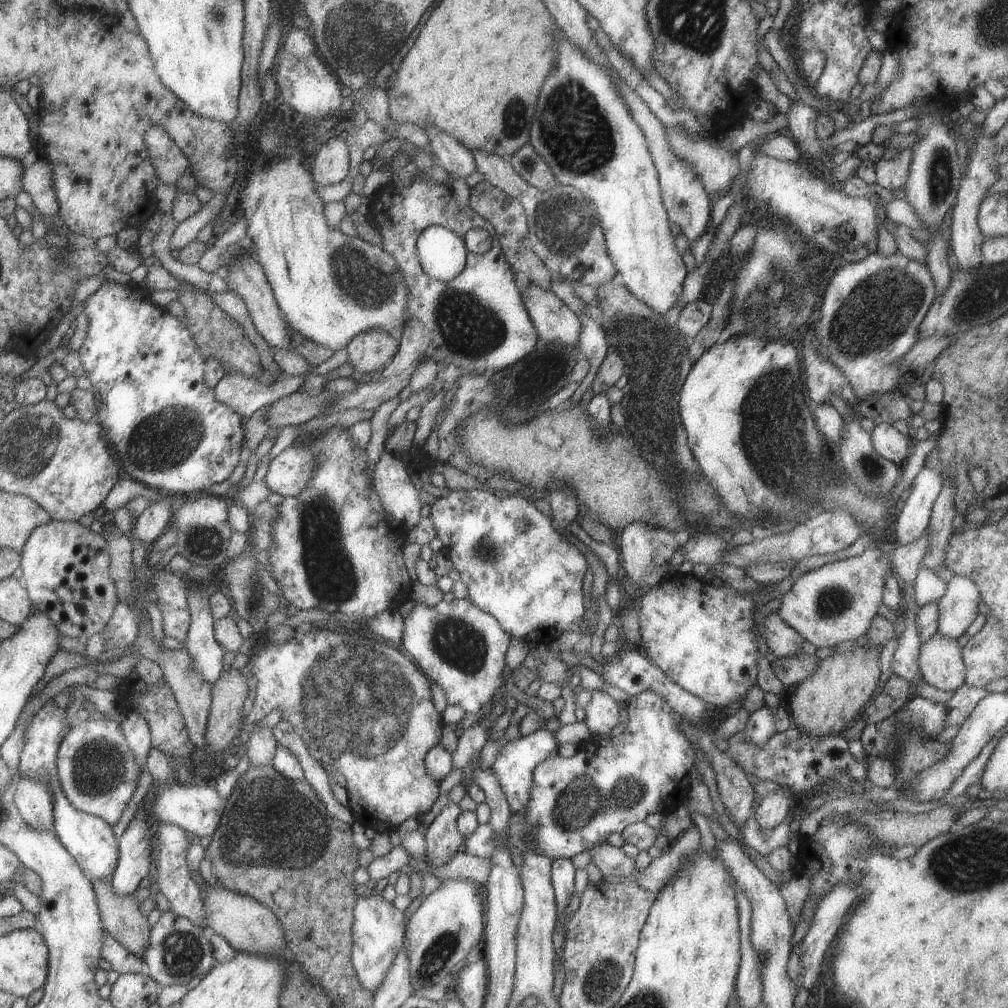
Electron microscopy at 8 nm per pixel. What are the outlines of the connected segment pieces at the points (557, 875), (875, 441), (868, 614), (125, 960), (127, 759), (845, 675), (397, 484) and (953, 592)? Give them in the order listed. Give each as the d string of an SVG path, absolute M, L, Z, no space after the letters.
M571 859L552 861L552 884L558 907L558 922L556 924L563 917L563 913L574 894L574 873L576 869Z
M880 422L875 425L870 433L874 450L886 460L902 467L904 460L909 457L909 443L906 436L903 436L892 424Z
M926 531L914 544L868 547L860 555L808 571L796 578L791 589L781 596L781 607L776 614L816 648L834 649L840 642L858 640L870 630L883 602L886 576L897 576L914 588L920 562L930 552L928 542L930 532Z
M108 931L104 932L104 944L102 944L102 956L106 962L110 962L113 970L116 972L126 974L149 974L148 965L142 958L134 956L132 952L128 952L125 946L116 942Z
M116 719L74 721L65 732L57 754L57 772L62 790L72 806L116 826L132 800L140 770Z
M856 647L852 652L836 653L818 662L816 672L799 683L790 698L789 713L791 721L804 736L808 738L831 737L832 734L843 734L850 722L861 715L861 710L869 702L880 680L881 648Z
M384 448L380 460L374 466L373 482L386 514L406 524L408 530L420 522L420 491L412 484L400 456Z
M955 575L947 584L948 590L938 603L937 633L956 640L976 620L982 597L976 582L966 576Z

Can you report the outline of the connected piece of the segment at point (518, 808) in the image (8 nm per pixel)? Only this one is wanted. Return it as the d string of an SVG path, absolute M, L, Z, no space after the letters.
M540 729L532 734L522 735L516 740L504 744L504 748L500 750L500 754L497 754L491 768L494 770L498 782L500 782L504 794L506 794L512 814L524 814L526 812L528 802L530 802L530 792L534 782L533 774L536 765L546 760L546 758L550 758L550 756L558 755L558 750L559 744L554 738L554 733L545 729Z

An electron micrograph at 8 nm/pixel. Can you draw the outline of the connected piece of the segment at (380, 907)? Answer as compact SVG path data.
M358 895L356 904L354 905L354 922L352 926L352 964L357 972L360 984L370 992L374 992L382 980L386 978L388 970L392 968L398 952L403 945L403 938L405 937L406 914L397 909L392 902L388 902L382 895L368 896L368 898Z

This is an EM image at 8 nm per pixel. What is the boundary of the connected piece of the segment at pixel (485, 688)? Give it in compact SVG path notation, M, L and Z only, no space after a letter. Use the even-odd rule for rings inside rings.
M468 598L453 599L451 602L441 600L436 606L416 604L416 606L402 618L404 632L402 644L414 662L423 670L427 677L436 682L446 695L450 705L461 706L466 713L478 716L480 720L488 720L492 714L492 698L494 694L506 684L504 657L510 646L512 637L505 631L493 615L480 610Z

